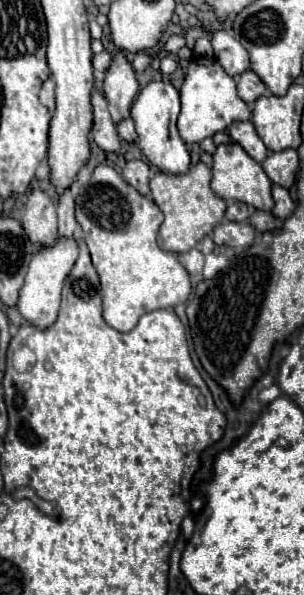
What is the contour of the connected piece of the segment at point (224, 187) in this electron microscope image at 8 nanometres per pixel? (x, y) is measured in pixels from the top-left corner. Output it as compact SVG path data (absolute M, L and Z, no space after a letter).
M228 143L228 145L218 145L214 153L214 165L212 165L212 189L216 195L224 199L236 199L246 205L252 205L260 211L272 211L274 199L270 195L270 179L264 173L262 165L254 161L238 143Z

